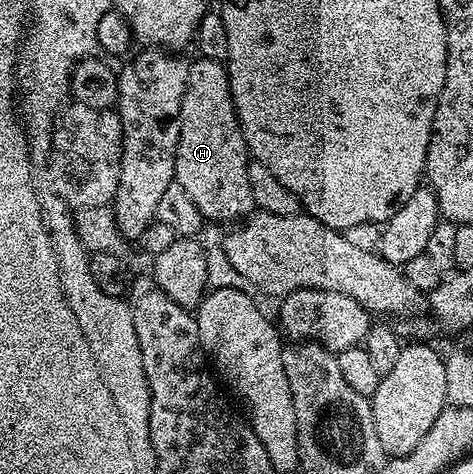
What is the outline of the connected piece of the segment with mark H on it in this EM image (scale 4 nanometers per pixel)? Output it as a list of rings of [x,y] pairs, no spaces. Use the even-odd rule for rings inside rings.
[[[200,57],[194,60],[189,63],[187,85],[183,93],[181,132],[177,142],[177,156],[173,162],[173,174],[176,183],[183,185],[185,195],[191,197],[191,201],[199,209],[202,220],[214,219],[217,223],[233,225],[248,219],[255,211],[249,180],[251,156],[245,145],[245,135],[241,132],[241,122],[237,120],[237,111],[233,108],[233,94],[226,64]]]

